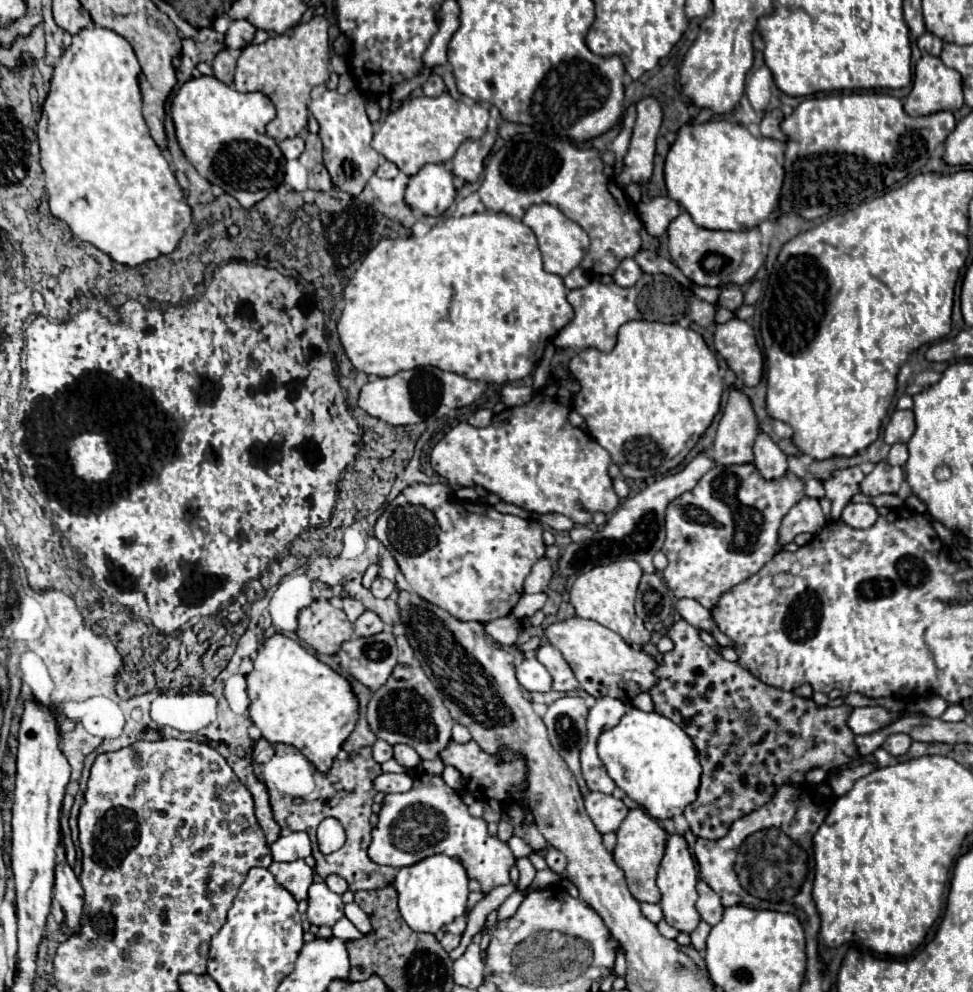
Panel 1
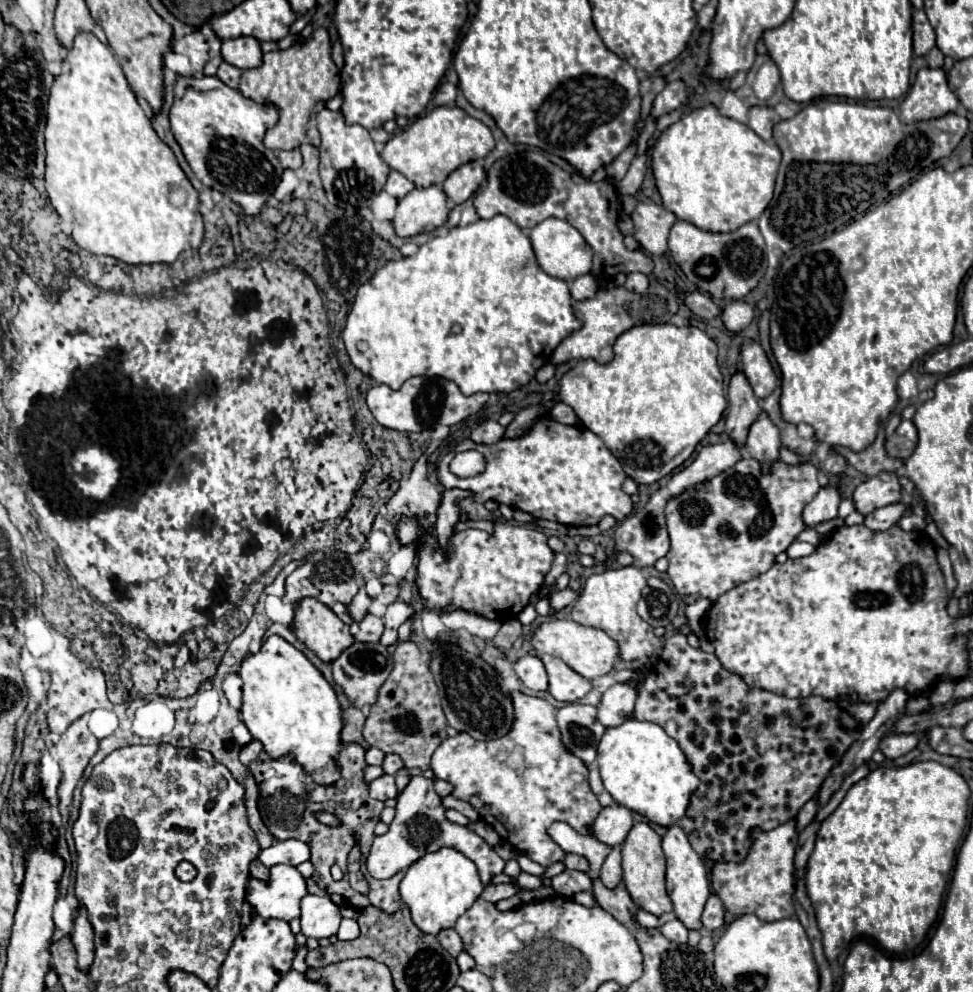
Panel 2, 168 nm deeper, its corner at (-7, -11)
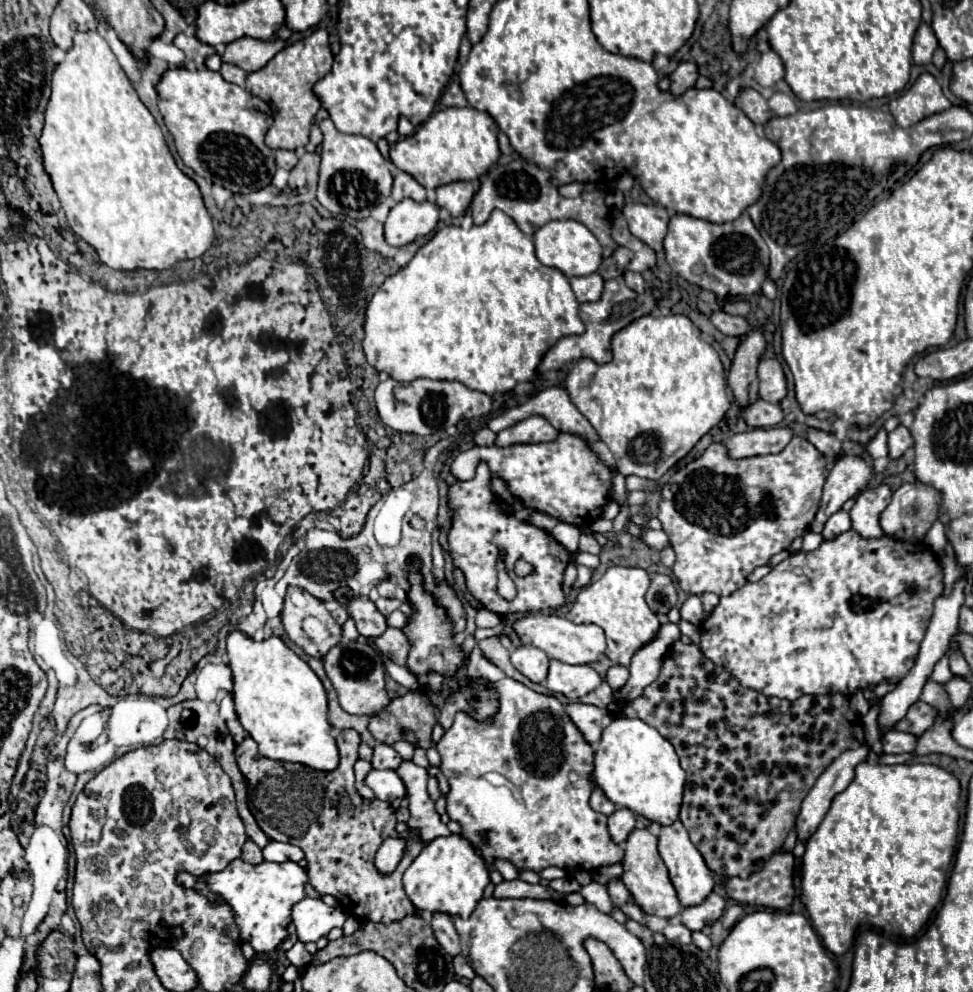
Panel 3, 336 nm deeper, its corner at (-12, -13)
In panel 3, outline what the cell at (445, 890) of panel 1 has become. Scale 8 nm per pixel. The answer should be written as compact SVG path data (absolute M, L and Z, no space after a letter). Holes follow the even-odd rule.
M464 836L436 838L422 848L412 866L404 872L404 890L416 910L426 914L448 914L468 918L480 902L486 884L490 882L484 860L476 854L472 844Z

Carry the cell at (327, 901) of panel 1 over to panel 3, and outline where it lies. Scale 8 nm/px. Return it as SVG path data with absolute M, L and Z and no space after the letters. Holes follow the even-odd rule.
M304 898L292 908L292 922L298 930L300 942L316 942L328 936L332 928L342 928L346 914L340 908L332 908L322 898Z

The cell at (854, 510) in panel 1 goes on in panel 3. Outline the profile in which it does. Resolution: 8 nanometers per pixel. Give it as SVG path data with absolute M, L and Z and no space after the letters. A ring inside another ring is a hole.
M922 482L904 484L892 496L888 508L880 514L880 526L884 534L916 542L928 532L938 518L940 492L924 486Z

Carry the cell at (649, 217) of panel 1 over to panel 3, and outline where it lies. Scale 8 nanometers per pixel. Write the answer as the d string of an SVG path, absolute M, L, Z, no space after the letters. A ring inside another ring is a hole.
M630 202L622 206L622 216L628 222L630 232L648 244L654 252L664 248L664 236L670 224L670 212L660 204Z

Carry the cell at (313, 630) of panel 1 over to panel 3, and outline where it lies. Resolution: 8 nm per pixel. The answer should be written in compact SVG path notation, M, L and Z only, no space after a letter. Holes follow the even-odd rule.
M290 586L286 600L284 600L284 612L282 612L282 624L290 640L294 640L306 654L314 658L324 658L328 650L332 646L338 646L342 640L342 626L332 618L332 614L322 604L324 604L322 600L314 598L306 590Z

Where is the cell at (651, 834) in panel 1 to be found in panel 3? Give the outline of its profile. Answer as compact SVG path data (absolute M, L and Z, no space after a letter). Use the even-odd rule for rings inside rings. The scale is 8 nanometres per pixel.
M636 828L628 836L624 852L626 852L626 856L622 860L622 866L624 866L622 882L626 884L626 888L634 896L636 904L646 914L652 914L652 916L660 916L660 918L668 918L668 920L678 916L678 912L682 910L682 904L680 904L680 900L674 892L674 886L668 878L668 868L658 854L658 838L654 834L650 834L648 828L642 828L642 830Z

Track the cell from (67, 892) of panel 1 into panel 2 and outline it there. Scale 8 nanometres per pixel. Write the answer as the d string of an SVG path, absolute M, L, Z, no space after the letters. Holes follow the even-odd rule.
M79 908L79 916L75 918L75 928L71 934L71 940L77 950L77 966L81 972L89 972L89 966L93 962L93 928L87 920L85 908Z

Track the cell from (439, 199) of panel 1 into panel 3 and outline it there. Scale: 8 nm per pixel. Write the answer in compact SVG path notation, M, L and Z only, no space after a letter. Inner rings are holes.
M406 198L398 202L384 224L384 236L390 246L404 246L420 236L430 234L440 220L436 202L414 202Z

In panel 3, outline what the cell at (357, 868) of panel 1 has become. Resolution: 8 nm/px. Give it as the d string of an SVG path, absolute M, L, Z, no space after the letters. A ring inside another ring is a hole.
M342 730L340 736L336 738L338 746L342 746L340 752L340 764L332 772L318 772L306 766L298 764L282 764L282 762L258 762L266 760L258 756L256 744L246 740L248 744L240 744L236 748L238 752L238 766L244 766L244 776L248 780L248 792L250 792L250 810L258 822L258 826L264 830L264 834L270 840L280 840L280 842L290 842L296 844L304 850L306 860L308 860L308 876L310 884L318 890L318 894L332 894L336 896L344 906L348 906L346 912L348 916L354 916L358 920L374 920L374 922L396 922L402 920L408 914L414 914L414 906L404 894L402 888L402 874L408 870L408 866L414 862L414 858L422 850L422 842L414 838L412 844L412 854L404 854L400 866L396 872L390 876L382 876L376 866L374 866L374 856L378 846L382 844L384 838L396 836L396 810L392 808L390 802L380 802L378 798L366 800L358 794L354 786L354 764L358 760L358 748L360 748L360 736L354 730ZM250 766L266 766L264 770L248 770Z

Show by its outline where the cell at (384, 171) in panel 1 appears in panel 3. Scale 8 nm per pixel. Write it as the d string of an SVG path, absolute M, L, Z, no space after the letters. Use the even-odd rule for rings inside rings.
M400 172L394 178L394 186L392 186L392 198L394 202L400 202L404 198L412 198L416 202L424 202L426 200L426 190L422 184L418 184L410 174Z

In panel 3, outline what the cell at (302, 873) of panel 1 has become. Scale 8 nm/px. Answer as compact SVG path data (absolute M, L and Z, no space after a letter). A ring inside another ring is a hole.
M236 860L232 866L228 866L228 870L205 874L200 878L192 876L190 872L180 872L176 880L184 888L196 888L204 892L212 904L230 904L236 914L236 924L240 926L240 938L250 942L256 952L264 950L270 954L288 936L286 928L292 922L292 906L306 896L304 886L308 876L296 862L262 862L252 866L244 860Z

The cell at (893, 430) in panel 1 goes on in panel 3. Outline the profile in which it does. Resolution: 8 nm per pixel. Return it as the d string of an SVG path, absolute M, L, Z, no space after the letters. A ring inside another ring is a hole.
M898 426L894 432L888 434L888 452L890 458L900 458L910 446L914 444L914 438L906 426Z

